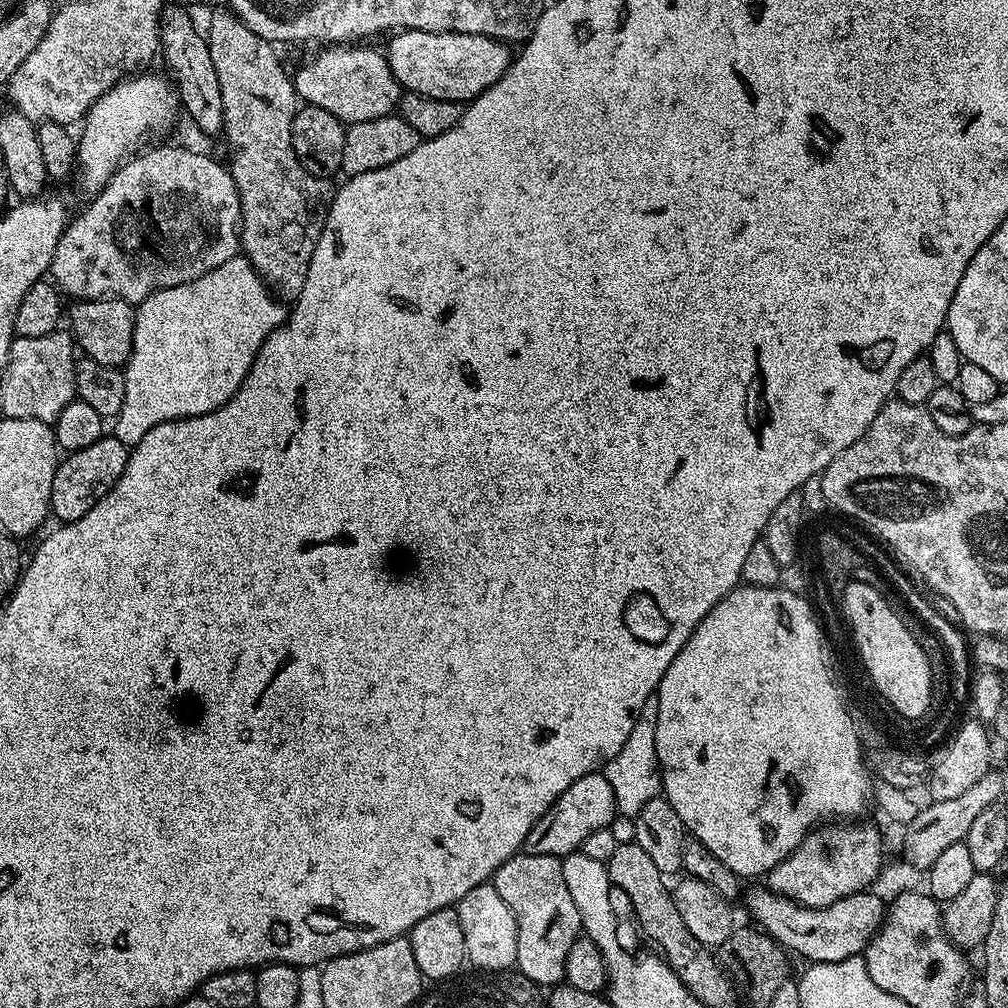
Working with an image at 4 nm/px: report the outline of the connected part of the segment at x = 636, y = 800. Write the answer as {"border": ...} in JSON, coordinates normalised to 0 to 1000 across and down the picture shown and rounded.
{"border":[[[641,692],[641,700],[637,700],[637,708],[633,708],[633,716],[629,716],[629,724],[625,724],[625,732],[617,739],[617,744],[605,752],[605,756],[597,763],[601,776],[605,776],[605,784],[609,784],[611,805],[616,811],[629,812],[649,791],[656,789],[657,775],[655,757],[653,756],[653,740],[649,740],[649,724],[653,720],[653,692]]]}

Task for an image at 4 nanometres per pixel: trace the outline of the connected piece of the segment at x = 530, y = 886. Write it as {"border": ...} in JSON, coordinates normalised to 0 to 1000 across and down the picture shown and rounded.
{"border":[[[517,844],[492,864],[486,876],[498,887],[514,919],[514,946],[511,959],[535,978],[551,978],[560,972],[562,946],[576,928],[573,902],[565,892],[562,871],[558,871],[557,850]]]}

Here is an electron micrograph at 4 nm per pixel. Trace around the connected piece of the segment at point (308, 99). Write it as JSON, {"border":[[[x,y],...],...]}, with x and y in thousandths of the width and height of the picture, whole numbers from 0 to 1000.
{"border":[[[325,46],[318,56],[311,58],[307,63],[299,65],[292,71],[292,82],[295,96],[303,104],[311,107],[319,107],[329,111],[342,124],[363,121],[367,117],[379,117],[388,115],[394,110],[399,88],[396,80],[391,75],[391,69],[387,69],[385,57],[380,51],[373,48],[351,48],[355,46]]]}

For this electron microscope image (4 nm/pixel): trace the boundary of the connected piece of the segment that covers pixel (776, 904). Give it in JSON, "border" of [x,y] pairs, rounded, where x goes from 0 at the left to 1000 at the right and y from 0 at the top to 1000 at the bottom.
{"border":[[[755,879],[742,889],[742,905],[751,913],[749,916],[787,949],[795,948],[798,954],[807,956],[835,954],[854,947],[877,915],[879,893],[867,886],[865,883],[848,885],[839,891],[831,891],[831,895],[823,899],[801,901],[761,879]]]}

